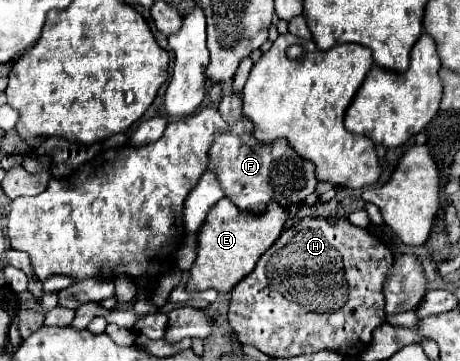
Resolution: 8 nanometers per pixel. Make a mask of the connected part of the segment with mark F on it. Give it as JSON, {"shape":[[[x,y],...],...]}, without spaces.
{"shape":[[[239,95],[223,97],[219,103],[219,113],[229,123],[229,131],[215,135],[215,141],[209,151],[209,169],[215,171],[225,197],[229,197],[239,209],[261,211],[261,209],[265,209],[265,205],[269,201],[277,201],[283,207],[293,207],[293,205],[303,203],[307,199],[307,195],[311,195],[315,191],[317,177],[315,177],[313,163],[303,159],[301,155],[297,155],[287,139],[277,139],[275,143],[259,143],[253,137],[253,123],[243,115],[243,103],[241,103]]]}

